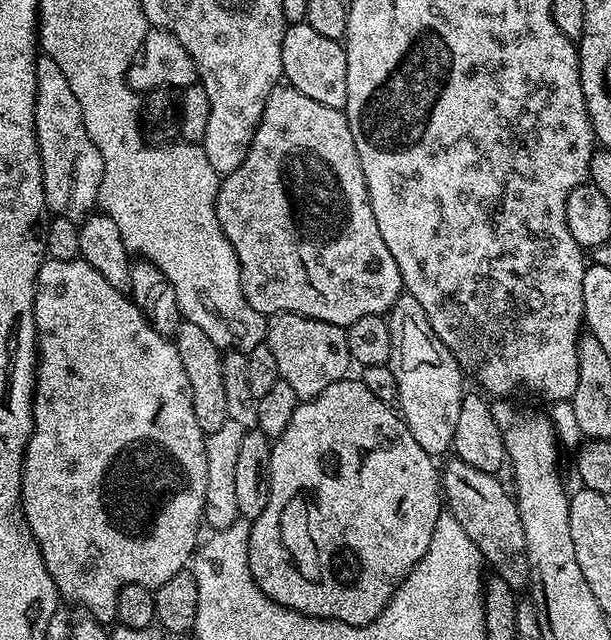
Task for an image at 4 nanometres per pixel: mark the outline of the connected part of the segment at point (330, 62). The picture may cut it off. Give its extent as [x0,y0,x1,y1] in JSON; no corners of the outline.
[282,22,348,109]

